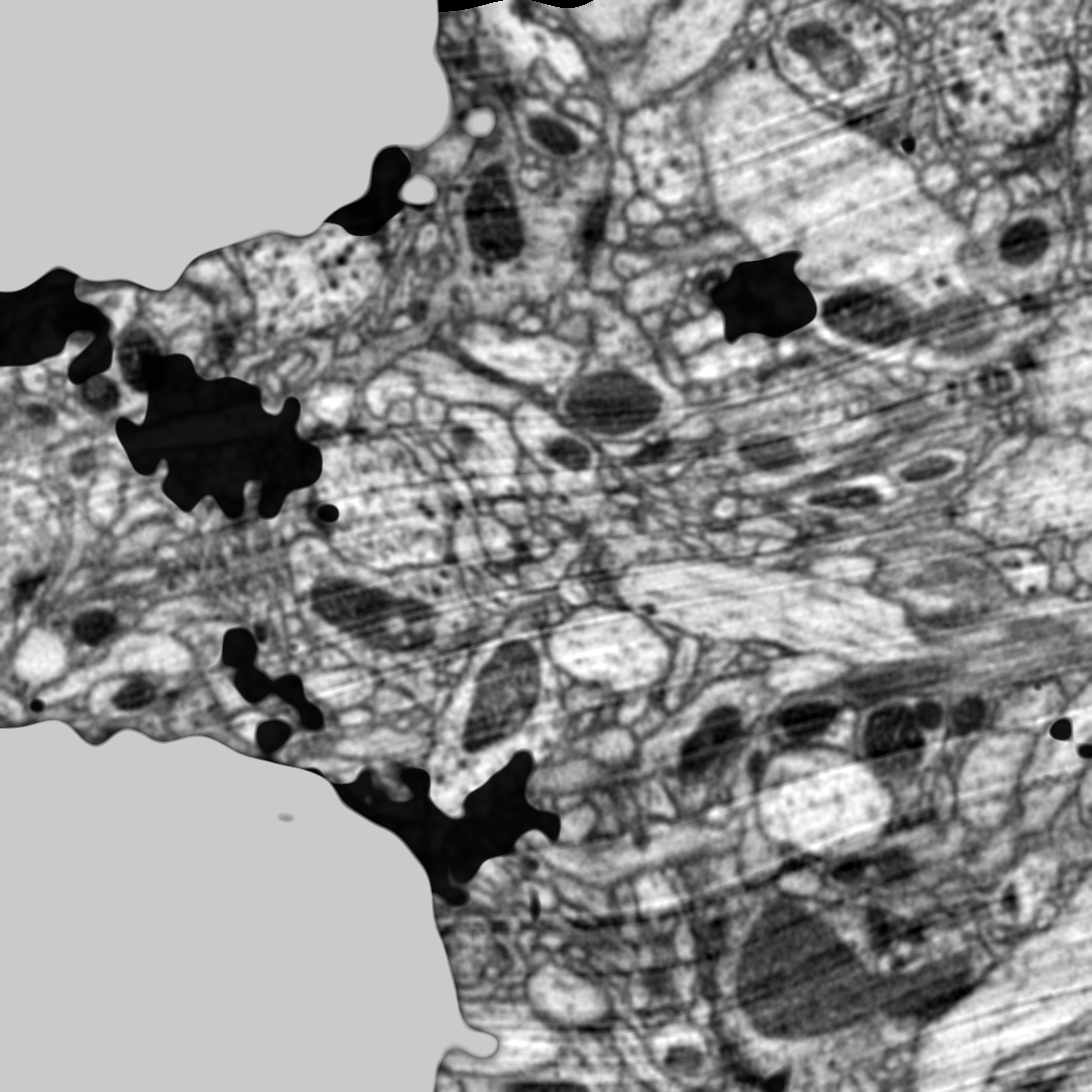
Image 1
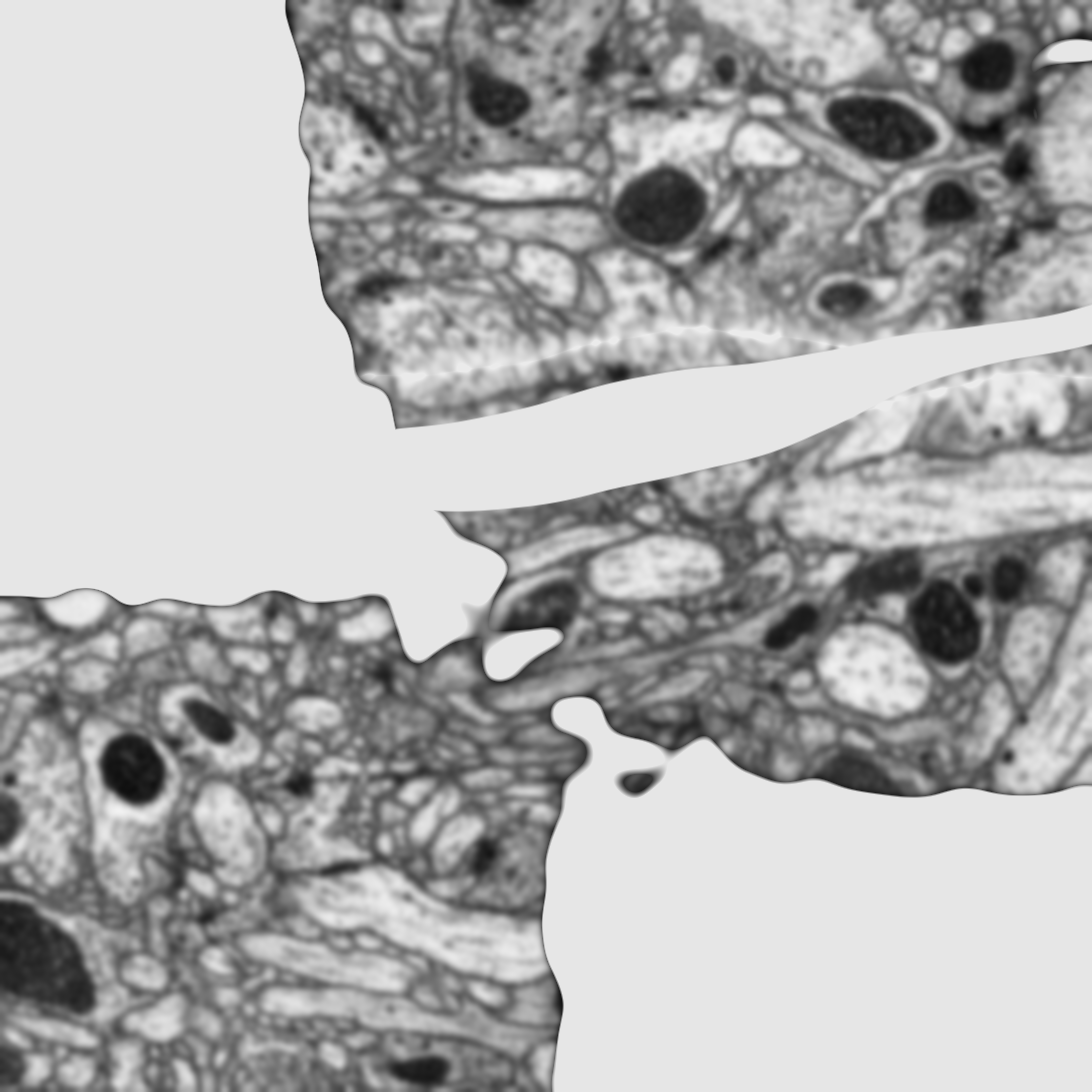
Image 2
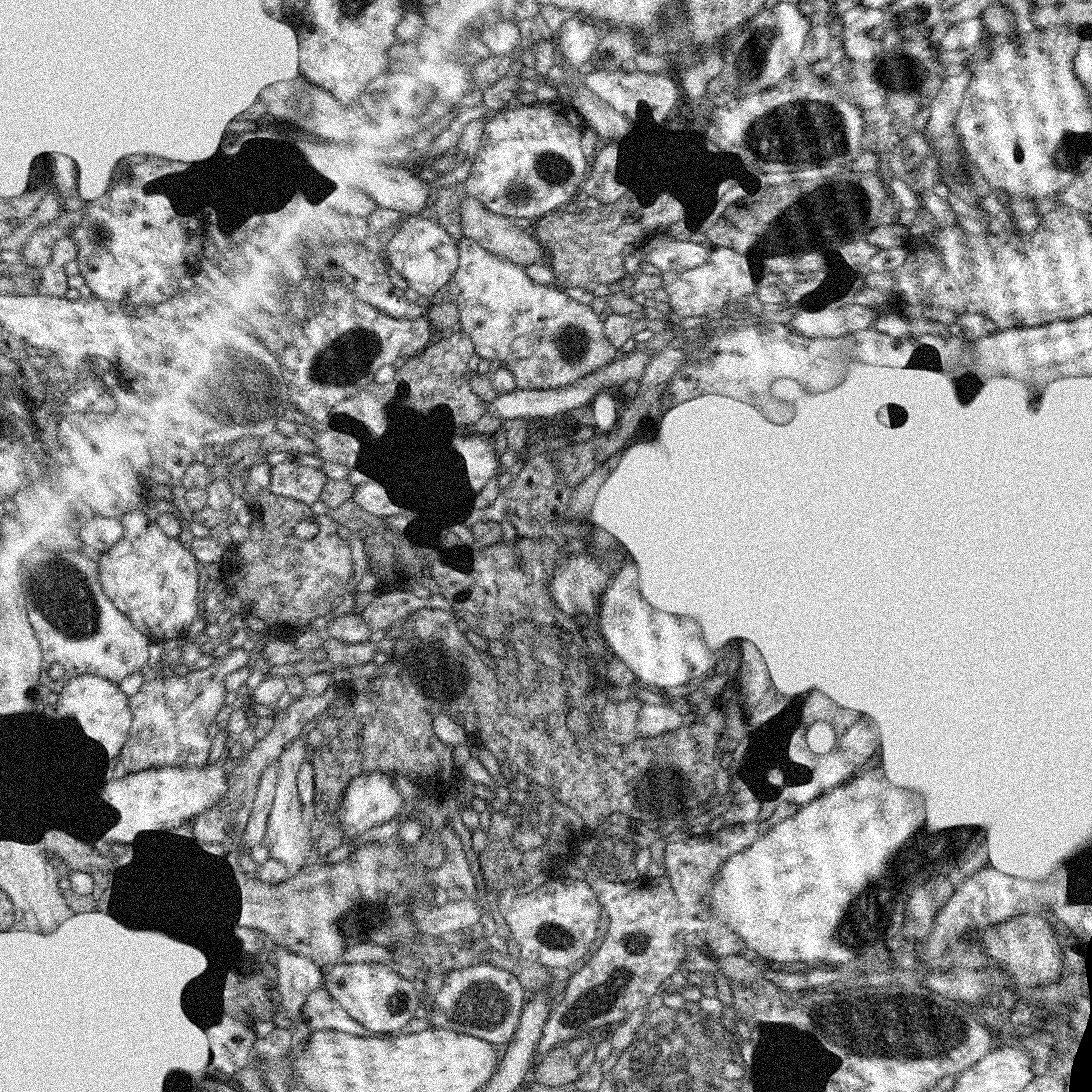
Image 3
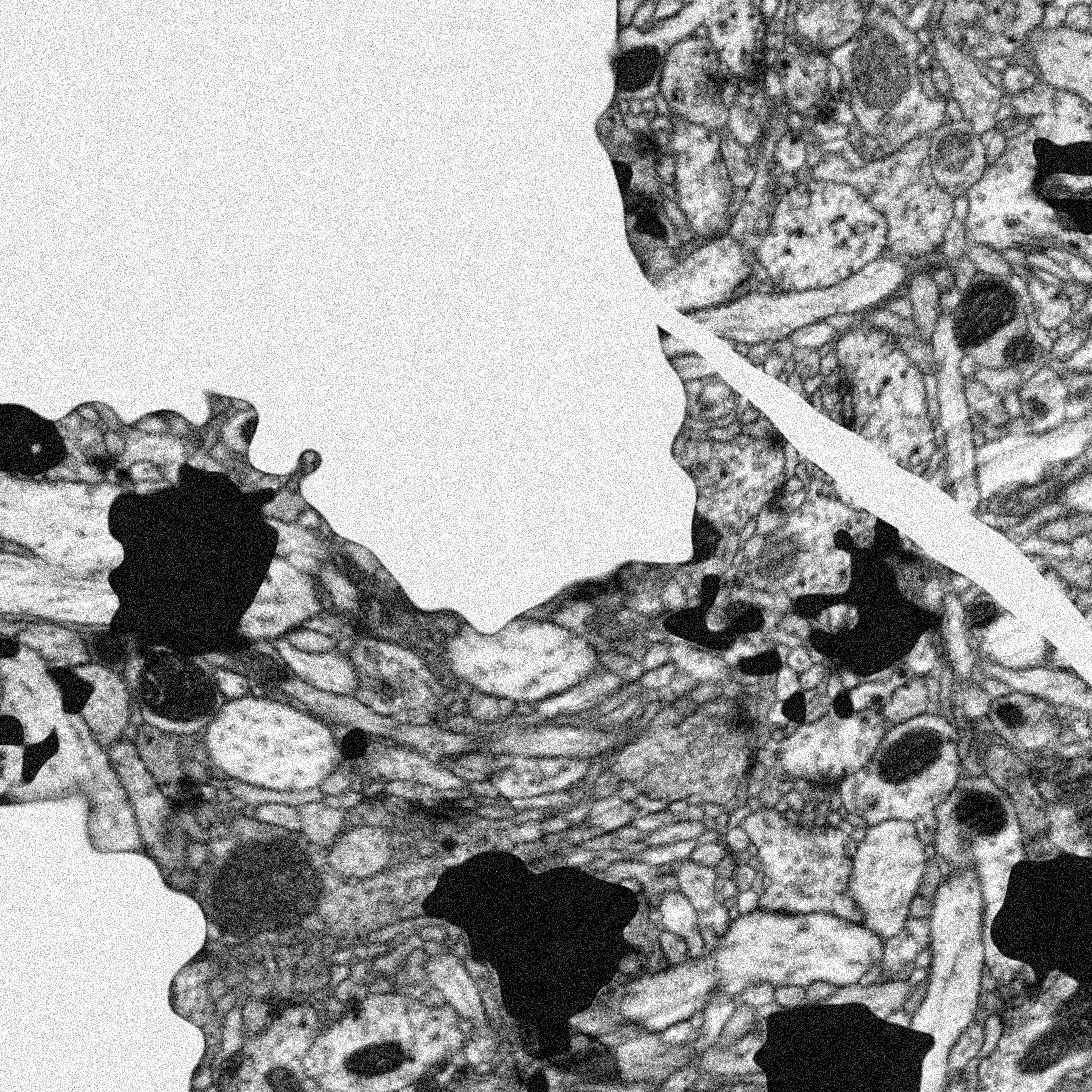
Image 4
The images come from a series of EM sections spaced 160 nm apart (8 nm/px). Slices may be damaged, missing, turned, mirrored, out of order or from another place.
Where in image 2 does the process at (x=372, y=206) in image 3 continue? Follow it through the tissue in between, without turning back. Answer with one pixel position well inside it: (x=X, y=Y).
(x=433, y=231)

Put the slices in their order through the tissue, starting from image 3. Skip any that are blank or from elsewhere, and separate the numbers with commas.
3, 4, 2, 1

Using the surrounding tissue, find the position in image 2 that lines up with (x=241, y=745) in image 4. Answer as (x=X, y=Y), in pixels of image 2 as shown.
(x=880, y=675)

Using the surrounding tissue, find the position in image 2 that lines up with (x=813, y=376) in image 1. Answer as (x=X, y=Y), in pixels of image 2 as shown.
(x=824, y=168)

